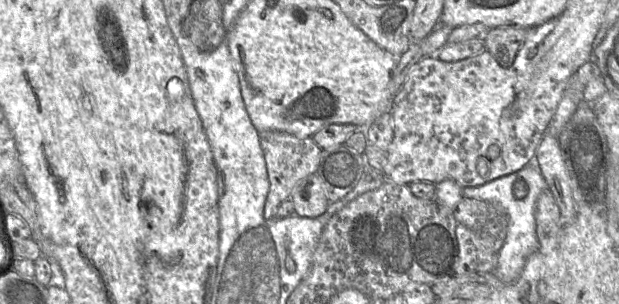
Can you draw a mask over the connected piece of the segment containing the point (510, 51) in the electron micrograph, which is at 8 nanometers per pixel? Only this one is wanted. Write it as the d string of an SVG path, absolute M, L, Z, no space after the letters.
M501 26L490 28L485 40L485 49L504 67L513 64L518 52L525 44L529 28L523 26Z

